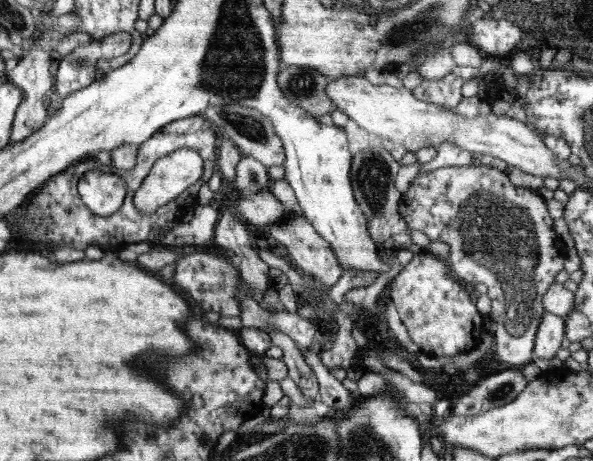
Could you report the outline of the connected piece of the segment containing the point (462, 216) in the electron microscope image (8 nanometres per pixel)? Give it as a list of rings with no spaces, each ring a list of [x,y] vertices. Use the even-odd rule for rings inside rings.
[[[473,164],[449,166],[417,174],[402,194],[398,208],[411,229],[419,229],[433,242],[450,245],[448,263],[461,281],[481,282],[481,285],[488,286],[492,309],[486,321],[495,342],[496,358],[521,368],[531,363],[538,325],[545,313],[543,296],[554,284],[557,273],[564,269],[566,251],[554,230],[554,219],[547,212],[545,200],[538,191],[514,185],[507,172],[496,167]]]

